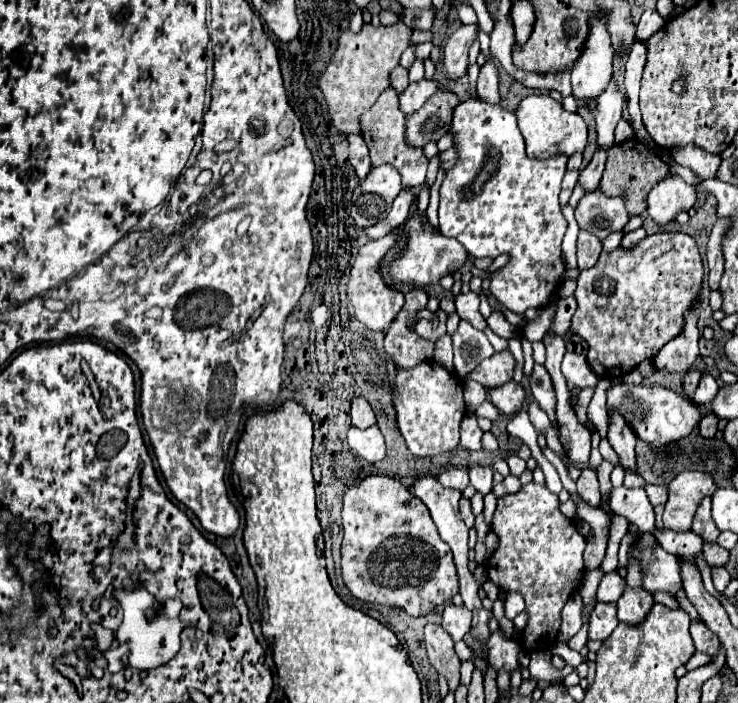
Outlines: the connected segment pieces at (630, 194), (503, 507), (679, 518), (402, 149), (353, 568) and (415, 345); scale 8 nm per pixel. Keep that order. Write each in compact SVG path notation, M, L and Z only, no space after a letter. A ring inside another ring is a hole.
M629 140L623 144L615 144L613 148L607 150L607 166L601 178L601 192L607 196L623 198L627 212L635 216L647 210L647 194L665 176L669 176L669 166L663 160L659 160L655 154L647 152L641 140Z
M535 482L497 500L493 530L499 534L501 546L487 560L487 576L501 590L523 590L519 594L523 594L527 604L529 620L519 636L519 646L549 650L559 636L561 608L583 580L583 550L587 540L577 532L575 524L561 514L557 494Z
M681 472L669 482L669 500L665 504L663 526L675 532L689 532L697 504L705 496L713 496L719 488L713 476L705 472Z
M387 88L377 98L373 108L361 116L361 130L363 130L363 140L367 142L371 152L371 164L393 164L403 178L403 186L417 188L425 182L429 158L425 156L423 148L415 148L405 140L405 120L407 116L399 108L399 92Z
M367 476L365 480L361 480L361 484L351 486L347 490L347 494L343 496L343 514L341 516L343 516L343 532L345 532L343 546L341 546L341 570L343 570L343 582L351 590L353 596L357 596L359 600L365 600L365 602L373 602L373 604L385 604L385 606L403 608L409 616L425 616L435 606L451 602L451 598L457 594L457 588L459 588L457 566L453 564L453 554L449 552L449 544L445 544L439 538L437 526L433 524L433 518L429 516L429 510L425 508L425 504L421 500L417 500L417 496L413 496L413 492L409 488L405 488L401 482L391 480L389 476Z
M415 288L405 294L405 306L385 334L385 352L395 360L399 368L413 368L425 360L433 360L433 342L421 338L413 330L417 314L425 310L425 306L427 294L423 288Z

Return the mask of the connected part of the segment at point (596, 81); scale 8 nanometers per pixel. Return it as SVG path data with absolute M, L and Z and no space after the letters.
M593 18L585 52L571 70L573 96L581 102L595 100L613 78L613 48L605 26Z

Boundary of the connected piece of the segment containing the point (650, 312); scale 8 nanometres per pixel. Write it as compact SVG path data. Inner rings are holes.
M657 232L641 240L635 248L617 248L613 252L601 252L595 266L581 270L577 278L577 312L573 316L571 328L587 344L587 362L597 378L619 378L633 370L639 362L657 356L663 344L677 338L683 328L683 318L689 308L699 306L703 284L703 262L693 236L685 232Z

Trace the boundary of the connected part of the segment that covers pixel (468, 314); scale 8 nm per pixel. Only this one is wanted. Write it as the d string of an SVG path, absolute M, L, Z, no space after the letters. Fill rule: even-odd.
M467 292L467 294L459 294L455 298L455 306L457 306L457 314L471 322L477 330L483 330L487 326L485 316L479 312L479 296L475 292Z

